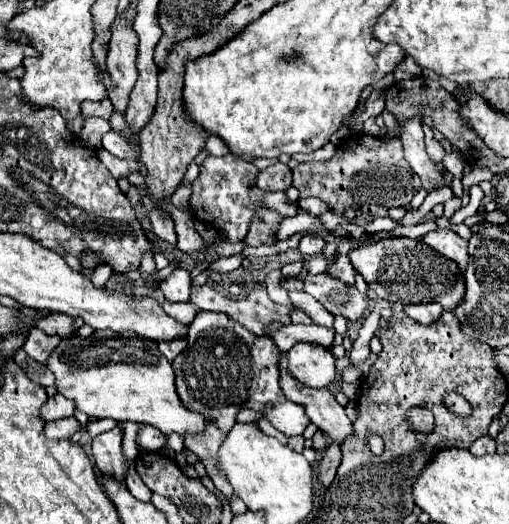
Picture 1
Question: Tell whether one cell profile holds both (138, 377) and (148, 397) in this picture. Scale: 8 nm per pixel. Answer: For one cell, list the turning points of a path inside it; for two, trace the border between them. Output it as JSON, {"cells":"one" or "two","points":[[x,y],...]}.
{"cells":"one","points":[[146,387]]}

